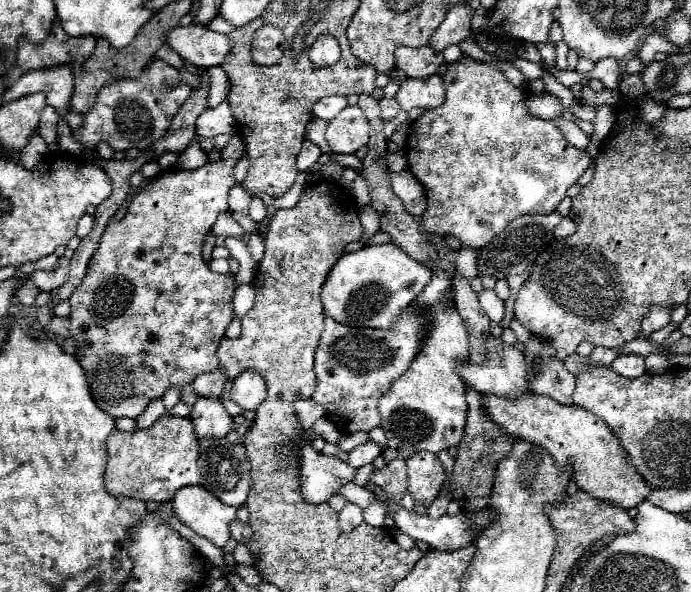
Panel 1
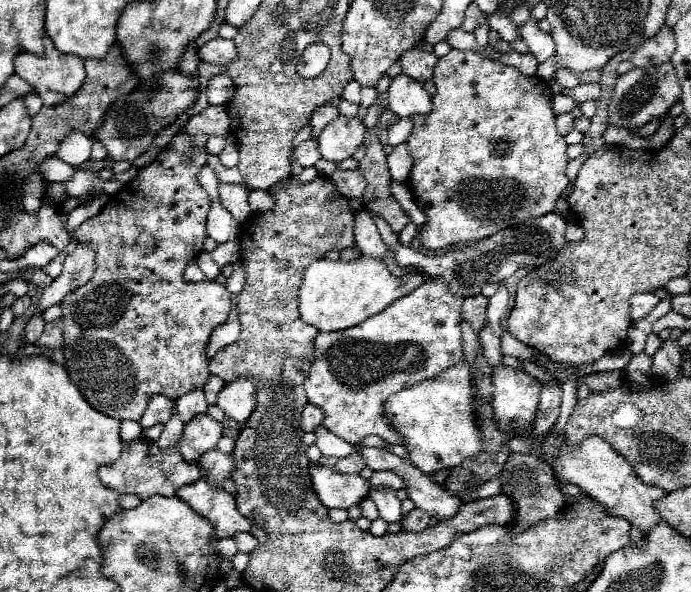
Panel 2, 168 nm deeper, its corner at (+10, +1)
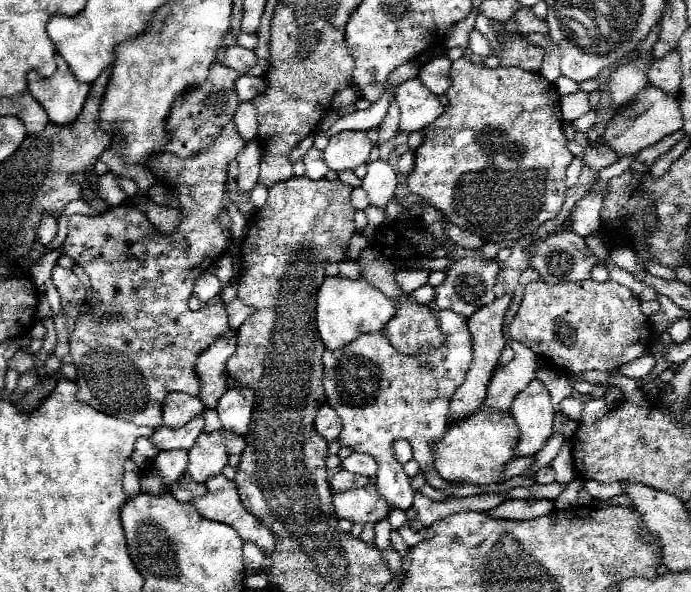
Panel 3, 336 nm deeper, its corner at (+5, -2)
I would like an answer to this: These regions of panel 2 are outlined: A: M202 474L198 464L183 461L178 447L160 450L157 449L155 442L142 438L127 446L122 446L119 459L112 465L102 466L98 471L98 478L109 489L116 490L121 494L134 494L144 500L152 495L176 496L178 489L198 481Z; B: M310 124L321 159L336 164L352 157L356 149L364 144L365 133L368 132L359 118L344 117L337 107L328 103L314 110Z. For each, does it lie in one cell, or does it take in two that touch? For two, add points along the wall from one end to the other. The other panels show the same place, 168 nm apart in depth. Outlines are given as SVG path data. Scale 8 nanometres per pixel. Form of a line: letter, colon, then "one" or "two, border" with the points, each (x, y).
A: one
B: two, border (340, 115), (334, 118), (317, 138)

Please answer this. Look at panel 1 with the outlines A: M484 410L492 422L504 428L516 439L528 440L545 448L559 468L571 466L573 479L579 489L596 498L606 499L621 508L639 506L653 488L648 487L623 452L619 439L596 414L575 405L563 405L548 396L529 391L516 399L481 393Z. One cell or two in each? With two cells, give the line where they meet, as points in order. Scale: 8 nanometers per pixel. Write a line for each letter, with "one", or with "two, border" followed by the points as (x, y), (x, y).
A: one

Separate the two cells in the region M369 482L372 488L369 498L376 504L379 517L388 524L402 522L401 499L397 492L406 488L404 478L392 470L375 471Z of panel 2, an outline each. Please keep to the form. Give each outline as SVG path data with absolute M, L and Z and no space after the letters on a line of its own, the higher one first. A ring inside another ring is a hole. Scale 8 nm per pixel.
M392 470L388 471L375 471L373 476L369 479L371 488L390 486L395 489L396 492L400 489L405 489L407 482L398 473L394 473Z
M390 486L373 488L369 498L374 501L379 511L379 517L390 523L402 522L401 499L397 496L395 489Z

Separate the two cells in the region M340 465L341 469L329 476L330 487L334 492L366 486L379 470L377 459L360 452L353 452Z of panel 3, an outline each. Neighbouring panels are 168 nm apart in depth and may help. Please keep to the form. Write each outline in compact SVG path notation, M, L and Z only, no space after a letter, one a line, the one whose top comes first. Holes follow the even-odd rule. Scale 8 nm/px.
M353 452L345 460L341 461L340 465L349 472L369 478L376 476L379 470L377 459L367 453L360 452Z
M343 467L329 476L330 487L334 492L343 492L350 490L350 488L366 486L367 484L370 484L369 479L370 478L367 476L356 475L353 472L349 472Z

